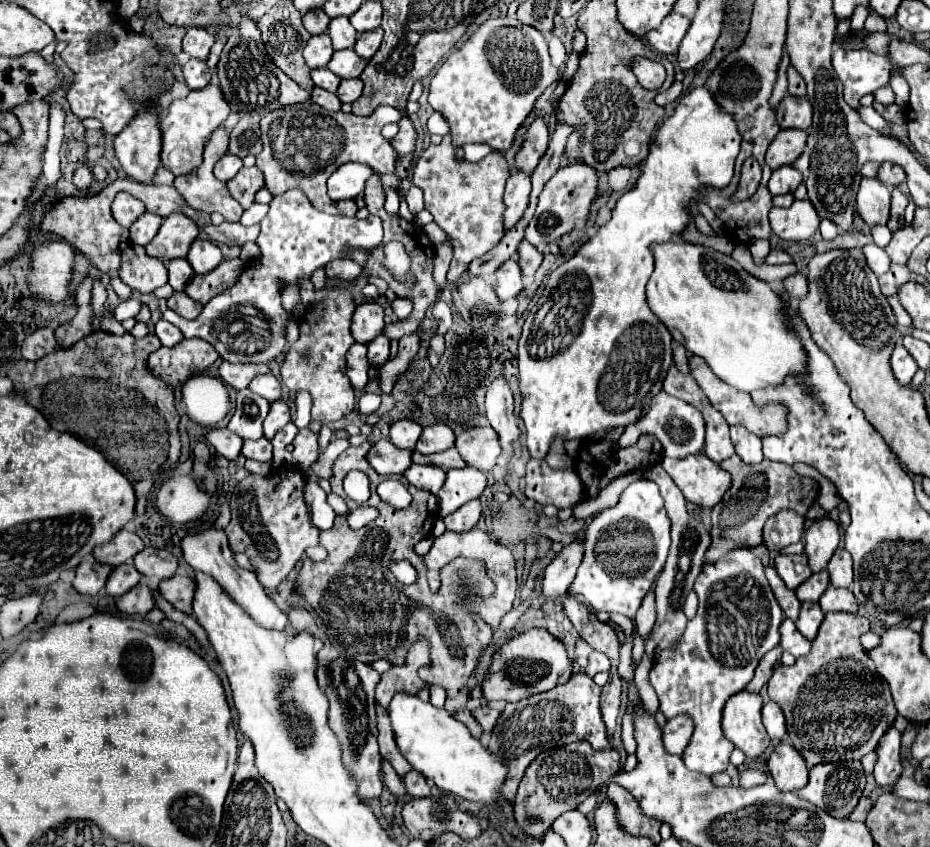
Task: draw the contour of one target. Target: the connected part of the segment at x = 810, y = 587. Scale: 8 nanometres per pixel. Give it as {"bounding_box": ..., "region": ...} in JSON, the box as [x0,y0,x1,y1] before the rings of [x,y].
{"bounding_box":[796,570,830,602],"region":[[[822,570],[818,574],[812,574],[806,582],[802,582],[798,588],[796,588],[796,596],[800,602],[818,602],[820,596],[826,592],[830,584],[830,578],[828,578],[828,572]]]}

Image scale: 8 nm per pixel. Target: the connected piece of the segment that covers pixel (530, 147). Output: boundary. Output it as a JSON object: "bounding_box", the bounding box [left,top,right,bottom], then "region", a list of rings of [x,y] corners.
{"bounding_box":[516,118,548,172],"region":[[[536,118],[524,134],[522,146],[516,154],[516,168],[524,172],[534,172],[546,148],[548,148],[548,128],[542,118]]]}

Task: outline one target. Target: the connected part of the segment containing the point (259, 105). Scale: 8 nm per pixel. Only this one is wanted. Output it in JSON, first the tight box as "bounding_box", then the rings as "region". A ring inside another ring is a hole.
{"bounding_box":[218,14,310,114],"region":[[[248,14],[242,16],[242,20],[238,24],[238,34],[232,34],[230,40],[232,38],[236,38],[236,42],[226,42],[226,46],[220,54],[220,62],[218,62],[220,88],[226,96],[226,100],[230,102],[232,110],[266,114],[266,112],[282,106],[282,104],[298,104],[298,102],[308,102],[310,100],[310,94],[306,90],[302,90],[292,78],[288,78],[274,64],[274,60],[266,54],[260,30]],[[244,74],[250,74],[246,78],[246,82],[244,82]]]}

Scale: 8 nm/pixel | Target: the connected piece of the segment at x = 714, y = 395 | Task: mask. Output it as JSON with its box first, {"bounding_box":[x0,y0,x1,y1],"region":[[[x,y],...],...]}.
{"bounding_box":[688,356,786,438],"region":[[[688,356],[690,362],[690,376],[698,382],[698,386],[702,388],[702,392],[708,396],[710,404],[726,418],[728,424],[740,424],[744,428],[748,428],[750,432],[754,432],[758,438],[764,438],[766,434],[782,434],[782,430],[786,430],[786,408],[778,406],[778,404],[766,404],[766,406],[756,406],[750,398],[750,394],[746,392],[734,392],[734,388],[726,382],[722,382],[712,370],[710,366],[706,366],[706,362],[702,362],[702,358],[698,356]]]}

